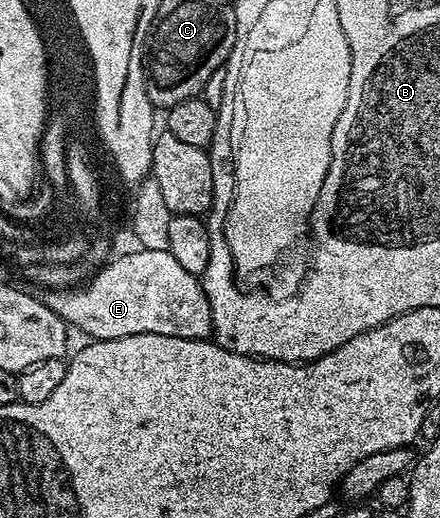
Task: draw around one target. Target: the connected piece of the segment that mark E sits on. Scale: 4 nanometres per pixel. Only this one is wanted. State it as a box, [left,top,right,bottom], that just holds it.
[43,248,213,340]

